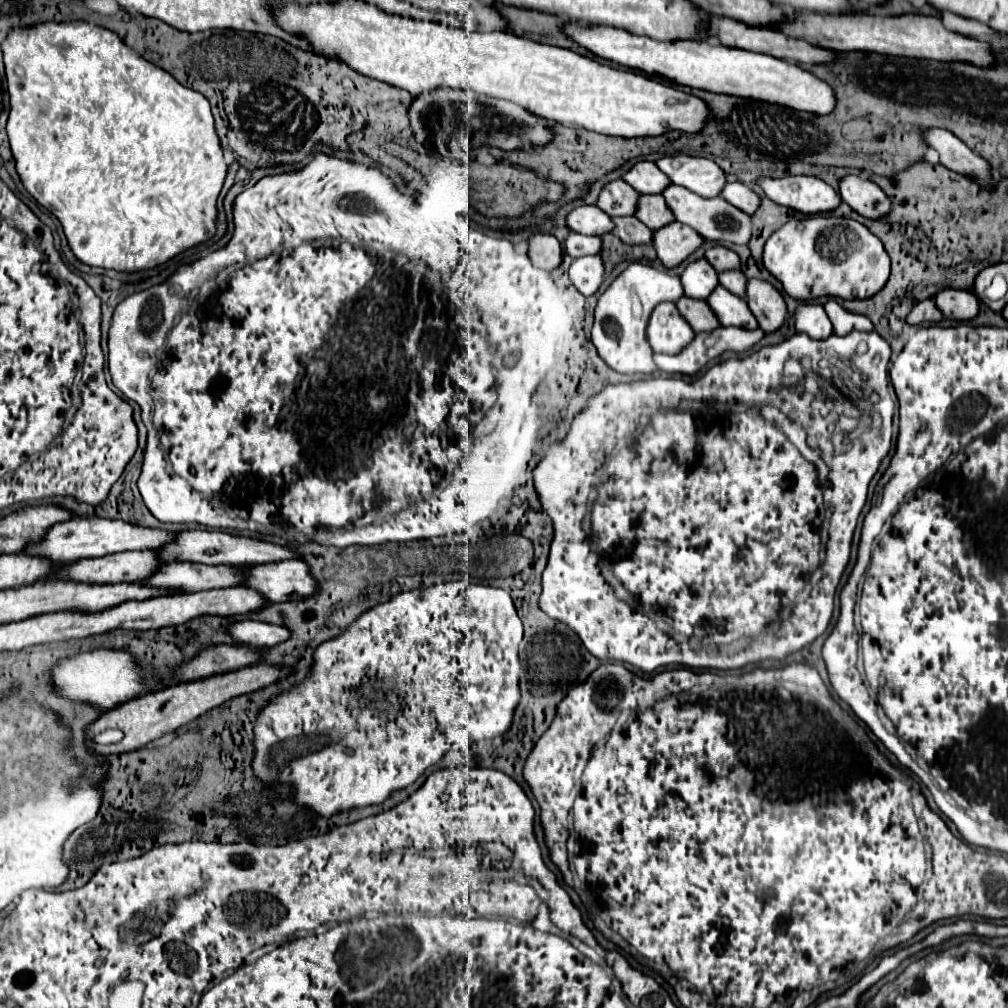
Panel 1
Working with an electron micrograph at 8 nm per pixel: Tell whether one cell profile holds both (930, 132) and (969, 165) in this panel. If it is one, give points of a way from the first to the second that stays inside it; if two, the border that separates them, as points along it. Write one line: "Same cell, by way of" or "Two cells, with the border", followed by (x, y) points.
Same cell, by way of (954, 144)

